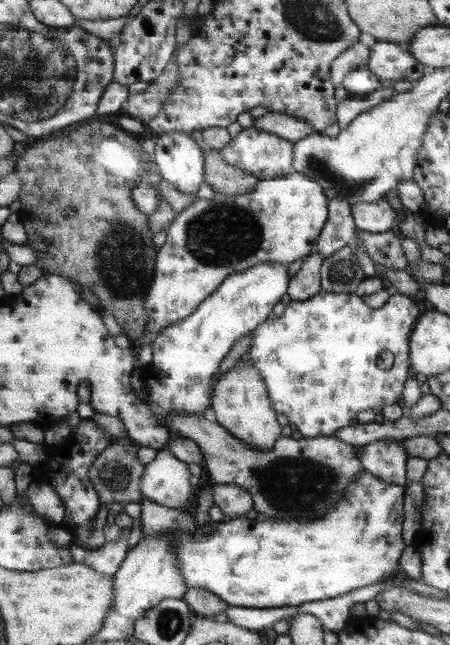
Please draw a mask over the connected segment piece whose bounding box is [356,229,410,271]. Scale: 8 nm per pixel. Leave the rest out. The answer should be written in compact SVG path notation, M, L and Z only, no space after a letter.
M357 229L356 236L362 240L366 248L365 252L377 266L408 271L410 262L402 249L402 241L394 235L393 231L372 234Z

